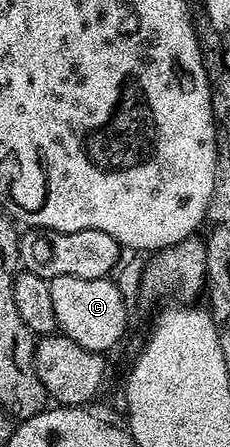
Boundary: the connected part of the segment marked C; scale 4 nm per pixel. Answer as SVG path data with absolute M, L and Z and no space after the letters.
M68 276L53 278L49 283L56 329L85 350L110 353L110 348L127 332L127 304L120 285L111 278L94 280Z

